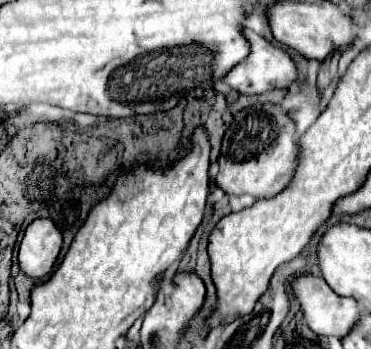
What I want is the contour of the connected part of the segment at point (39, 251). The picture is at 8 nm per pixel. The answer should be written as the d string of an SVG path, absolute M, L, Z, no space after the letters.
M34 219L20 243L20 269L34 279L44 279L52 271L60 253L62 233L52 219Z

